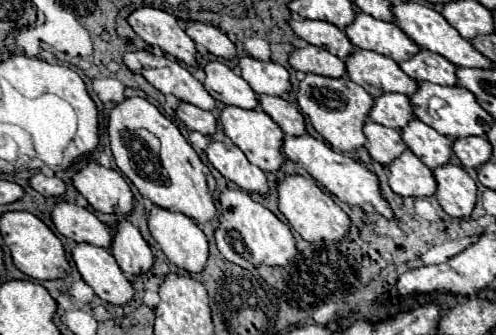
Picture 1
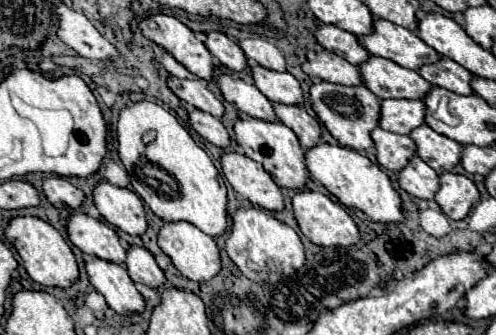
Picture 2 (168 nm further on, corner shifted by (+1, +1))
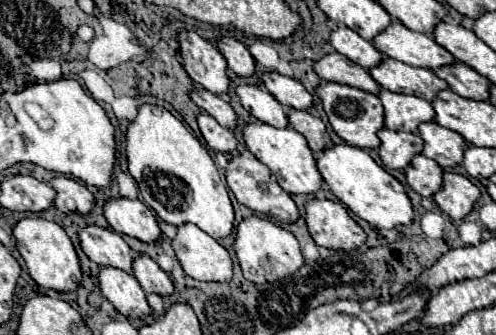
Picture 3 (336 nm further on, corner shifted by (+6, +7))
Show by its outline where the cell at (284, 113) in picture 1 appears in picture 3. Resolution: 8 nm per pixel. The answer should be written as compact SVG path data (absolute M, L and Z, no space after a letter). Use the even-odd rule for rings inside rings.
M287 109L287 119L289 119L289 125L299 131L313 153L319 153L327 147L327 131L325 131L325 123L311 115L309 111L297 111L297 109Z

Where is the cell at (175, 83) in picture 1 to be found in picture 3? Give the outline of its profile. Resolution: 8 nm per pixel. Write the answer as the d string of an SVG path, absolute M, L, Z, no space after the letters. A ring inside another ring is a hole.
M193 89L189 93L189 97L191 97L191 101L197 107L201 107L203 111L207 111L211 117L215 117L223 127L229 127L229 129L235 127L237 115L235 115L235 111L231 109L231 105L223 97L213 95L213 93L205 91L205 89Z

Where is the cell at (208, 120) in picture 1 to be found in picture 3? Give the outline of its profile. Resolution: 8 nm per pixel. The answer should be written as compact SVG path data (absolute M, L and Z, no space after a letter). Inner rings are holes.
M201 111L197 117L197 123L199 123L199 129L201 129L207 145L213 151L221 151L221 153L235 151L235 147L237 147L235 135L227 127L221 127L209 113Z

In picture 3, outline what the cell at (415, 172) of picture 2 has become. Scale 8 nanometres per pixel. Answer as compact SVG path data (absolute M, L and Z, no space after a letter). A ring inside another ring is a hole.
M415 155L409 167L405 169L409 187L423 197L431 197L433 193L439 191L443 183L441 175L443 175L443 169L433 159L427 159L425 155Z

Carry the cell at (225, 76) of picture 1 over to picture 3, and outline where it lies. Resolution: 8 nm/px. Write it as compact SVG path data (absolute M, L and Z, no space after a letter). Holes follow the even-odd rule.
M239 85L235 93L245 111L249 111L259 121L269 123L273 127L287 127L283 105L267 89L261 89L257 85Z

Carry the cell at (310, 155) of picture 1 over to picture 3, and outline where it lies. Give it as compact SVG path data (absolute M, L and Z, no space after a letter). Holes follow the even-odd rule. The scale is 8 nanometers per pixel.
M347 143L331 145L317 155L317 169L331 193L357 217L379 229L391 229L395 225L409 225L413 221L413 207L405 193L405 187L361 147Z

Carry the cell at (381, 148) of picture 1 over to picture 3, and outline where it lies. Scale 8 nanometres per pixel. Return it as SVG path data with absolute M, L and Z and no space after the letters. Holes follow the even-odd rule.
M383 127L377 137L381 139L379 157L387 169L405 169L411 163L413 155L421 153L423 149L423 139L415 133L391 131Z

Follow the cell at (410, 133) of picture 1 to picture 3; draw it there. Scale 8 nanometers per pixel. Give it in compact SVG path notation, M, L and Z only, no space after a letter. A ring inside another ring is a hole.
M427 121L419 125L419 137L423 139L423 155L437 161L443 169L461 163L463 149L467 147L465 139L435 121Z

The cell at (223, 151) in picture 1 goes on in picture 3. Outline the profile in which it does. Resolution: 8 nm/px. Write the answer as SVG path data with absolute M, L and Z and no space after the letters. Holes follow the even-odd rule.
M233 153L233 157L229 159L229 165L225 169L225 177L227 177L227 185L233 191L233 195L237 197L237 201L243 203L243 205L247 205L255 213L273 217L273 219L277 219L281 223L287 223L287 221L293 223L293 221L297 221L299 211L297 211L297 205L293 203L293 199L279 187L277 179L269 171L269 167L263 165L251 153Z

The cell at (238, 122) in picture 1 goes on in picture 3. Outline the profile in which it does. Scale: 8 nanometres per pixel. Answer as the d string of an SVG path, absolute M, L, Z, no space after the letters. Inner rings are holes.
M255 121L255 123L247 123L243 127L243 139L247 143L247 149L261 161L265 163L271 173L277 177L277 183L287 191L287 193L317 193L321 189L321 173L315 167L315 159L313 153L305 141L305 137L301 133L297 133L293 127L285 127L285 129L277 129L273 125Z

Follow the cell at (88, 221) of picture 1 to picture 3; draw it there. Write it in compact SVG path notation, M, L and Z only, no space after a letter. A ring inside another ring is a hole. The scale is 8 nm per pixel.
M85 225L79 231L79 241L85 255L101 267L117 267L123 271L131 271L131 249L121 239L119 233L111 229L103 229L97 225Z

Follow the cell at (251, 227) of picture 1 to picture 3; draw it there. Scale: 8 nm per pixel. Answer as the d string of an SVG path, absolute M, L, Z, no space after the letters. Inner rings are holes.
M251 215L237 225L233 249L235 249L239 265L243 269L243 277L251 283L285 279L303 265L301 247L299 247L299 241L295 239L295 235L291 231L275 225L267 217L259 217L259 215Z

